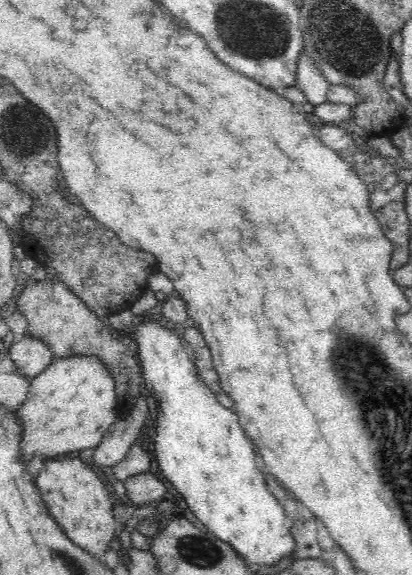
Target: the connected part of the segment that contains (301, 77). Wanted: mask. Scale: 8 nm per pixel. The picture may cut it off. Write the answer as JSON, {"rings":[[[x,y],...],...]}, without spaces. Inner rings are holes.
{"rings":[[[304,51],[297,60],[294,85],[303,91],[306,100],[313,105],[328,101],[326,96],[331,84],[318,69],[315,61]]]}

